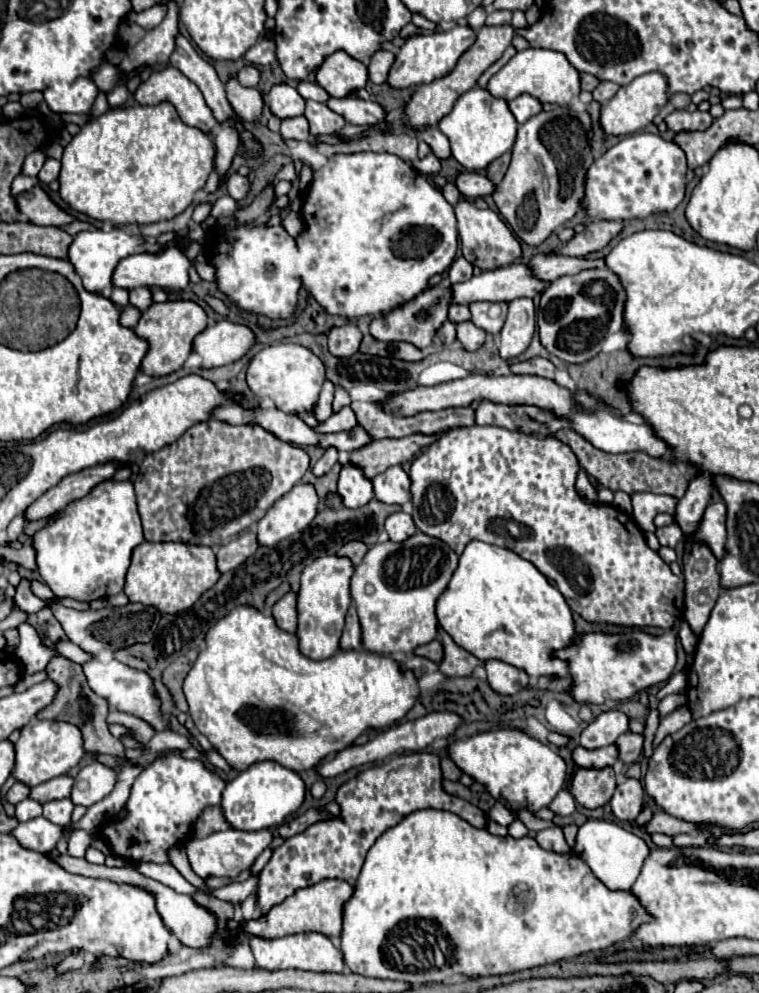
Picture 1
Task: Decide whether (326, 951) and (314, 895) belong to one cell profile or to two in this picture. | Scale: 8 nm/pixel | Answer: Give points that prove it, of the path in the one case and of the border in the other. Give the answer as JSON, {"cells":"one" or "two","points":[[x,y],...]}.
{"cells":"two","points":[[249,935],[273,939],[288,936],[291,934],[316,932],[319,934],[324,934],[325,936],[328,936],[330,939],[335,941]]}

